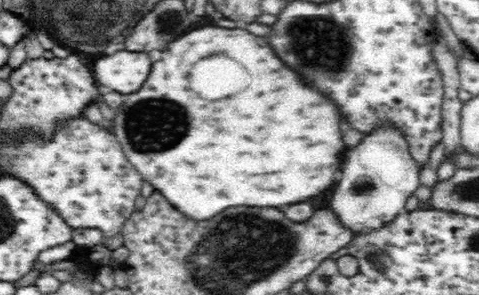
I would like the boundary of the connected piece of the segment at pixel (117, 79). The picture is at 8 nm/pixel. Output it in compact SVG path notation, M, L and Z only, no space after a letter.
M115 52L113 56L99 58L95 62L95 78L105 84L107 90L131 94L141 88L151 72L151 60L143 52Z

